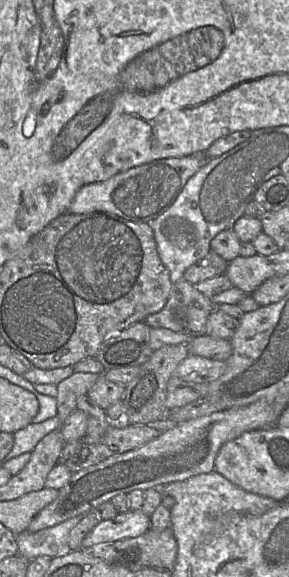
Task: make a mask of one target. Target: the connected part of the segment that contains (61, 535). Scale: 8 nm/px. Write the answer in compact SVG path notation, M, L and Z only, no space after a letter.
M78 515L37 532L23 531L16 535L18 555L29 561L40 556L57 557L70 552L68 539L71 530L85 516Z

